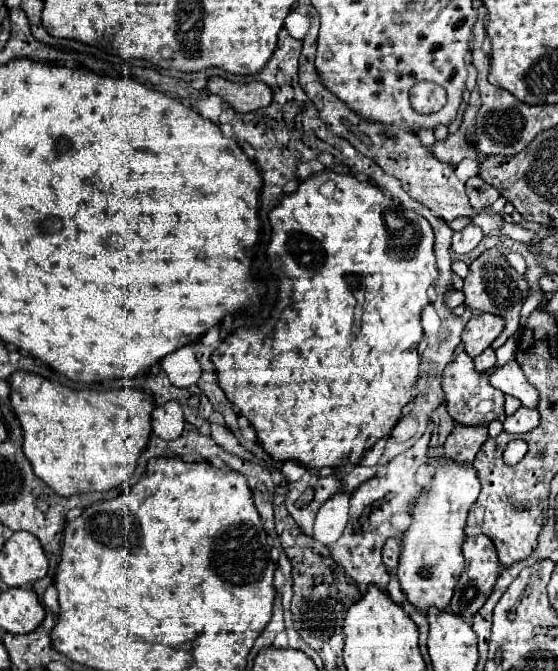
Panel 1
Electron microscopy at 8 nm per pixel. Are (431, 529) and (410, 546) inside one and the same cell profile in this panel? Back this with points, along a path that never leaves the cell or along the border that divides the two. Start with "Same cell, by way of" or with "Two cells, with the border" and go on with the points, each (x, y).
Same cell, by way of (419, 535)

